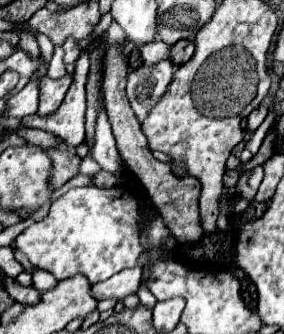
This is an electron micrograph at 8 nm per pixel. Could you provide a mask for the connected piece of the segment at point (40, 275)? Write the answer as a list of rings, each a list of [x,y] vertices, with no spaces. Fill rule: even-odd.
[[[36,270],[32,274],[32,278],[34,278],[34,288],[40,290],[40,292],[46,292],[50,288],[56,288],[56,284],[58,284],[58,280],[50,272],[44,272],[44,270]]]

